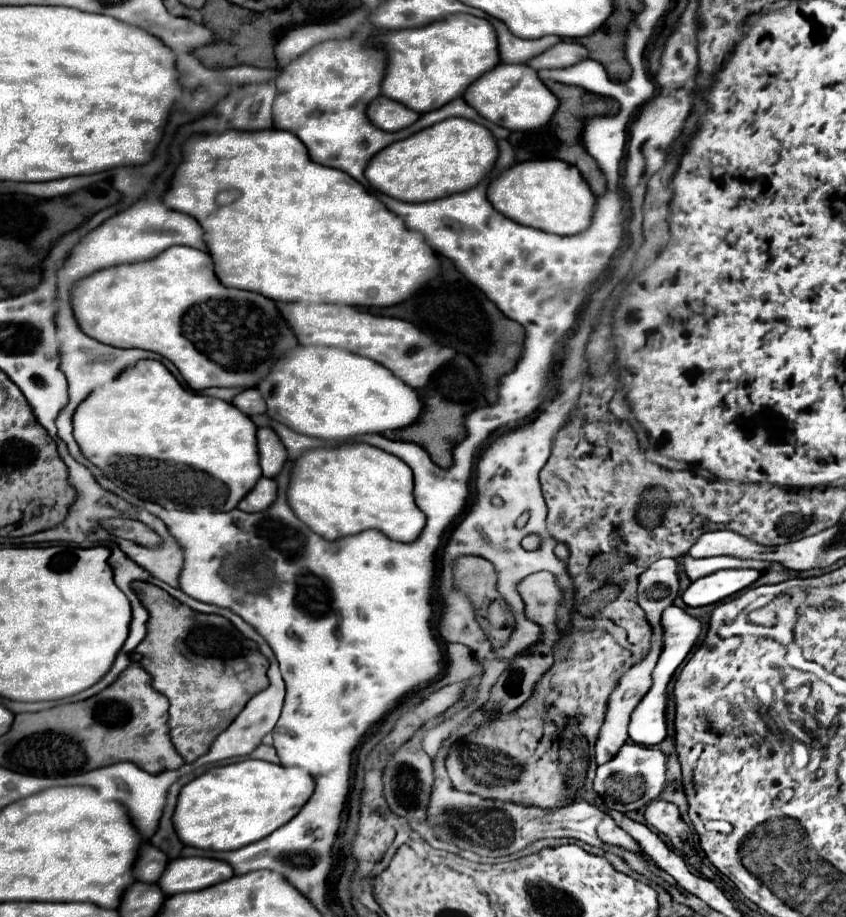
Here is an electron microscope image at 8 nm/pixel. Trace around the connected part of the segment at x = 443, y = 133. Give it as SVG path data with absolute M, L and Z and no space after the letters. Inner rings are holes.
M455 117L385 147L369 161L365 175L375 189L395 199L423 203L477 187L493 171L497 157L497 139L487 127Z

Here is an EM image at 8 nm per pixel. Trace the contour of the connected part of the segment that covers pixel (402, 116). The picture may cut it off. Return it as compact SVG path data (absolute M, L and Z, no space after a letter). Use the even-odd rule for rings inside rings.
M379 95L373 103L369 103L367 117L375 127L383 131L399 131L413 125L421 115L417 111L411 111L403 103Z

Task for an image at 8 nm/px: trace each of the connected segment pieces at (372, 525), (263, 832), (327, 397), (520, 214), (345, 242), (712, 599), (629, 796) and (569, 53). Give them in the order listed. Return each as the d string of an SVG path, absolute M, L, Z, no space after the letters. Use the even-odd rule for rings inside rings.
M367 443L303 453L295 461L287 499L293 513L327 541L377 529L393 541L413 543L425 523L413 497L411 469L399 457Z
M245 759L213 767L187 783L173 813L173 825L185 845L213 851L231 851L251 845L289 823L315 791L311 775L299 767Z
M303 347L279 359L257 385L267 401L267 415L289 429L317 439L347 441L359 435L383 435L411 427L425 405L413 387L407 387L387 367L335 347Z
M547 159L547 161L525 161L525 163L517 163L511 169L507 169L503 175L499 175L491 183L489 201L495 203L495 209L499 213L507 215L509 219L521 225L529 225L529 227L555 233L555 235L577 235L577 233L583 233L591 225L591 215L595 211L597 197L589 189L587 181L579 175L577 167L567 165L565 161Z
M265 129L265 131L255 131L255 133L243 133L243 131L223 131L215 135L193 135L185 145L183 145L183 163L179 165L171 191L165 195L165 205L183 211L187 215L193 215L199 225L205 229L205 241L209 247L209 255L215 261L215 273L219 281L223 281L227 287L239 287L245 291L255 291L261 293L269 299L275 301L285 301L285 303L347 303L347 305L359 305L359 307L391 307L397 305L409 295L415 295L427 279L435 279L441 271L441 263L427 245L427 241L421 235L415 235L415 231L407 229L403 219L399 215L393 215L375 195L371 195L359 181L351 179L343 171L335 171L333 167L323 167L319 163L313 163L307 155L307 149L303 143L291 135L289 131L279 131L279 129ZM279 295L317 295L317 297L279 297Z
M725 569L711 573L707 577L701 577L689 585L689 589L683 593L683 601L689 607L703 607L711 603L719 603L749 585L753 585L761 577L761 571L757 569Z
M625 743L615 759L597 767L595 791L601 795L609 809L627 813L637 811L659 797L667 781L667 755L655 747L643 747L637 743Z
M561 41L555 47L547 49L539 57L529 61L529 67L533 69L559 69L559 67L571 67L583 59L589 59L589 51L579 43L567 43Z

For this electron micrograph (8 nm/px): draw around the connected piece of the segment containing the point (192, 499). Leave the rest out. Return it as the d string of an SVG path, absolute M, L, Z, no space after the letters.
M139 361L135 367L123 371L123 375L119 375L119 379L115 379L115 381L99 387L97 391L93 391L77 407L77 411L73 415L73 435L75 435L83 455L93 465L97 465L107 477L111 477L119 487L123 487L125 491L129 491L129 493L133 493L133 495L137 495L141 499L159 503L165 509L173 509L173 507L179 507L179 509L205 507L205 509L211 509L211 511L231 511L231 509L235 509L239 499L243 499L243 495L247 495L247 491L251 491L251 487L255 487L255 483L261 479L259 449L257 449L257 439L255 439L257 429L259 427L247 415L243 415L235 405L225 403L221 399L211 399L211 397L205 397L205 395L197 395L197 393L185 391L177 383L177 379L159 361Z

